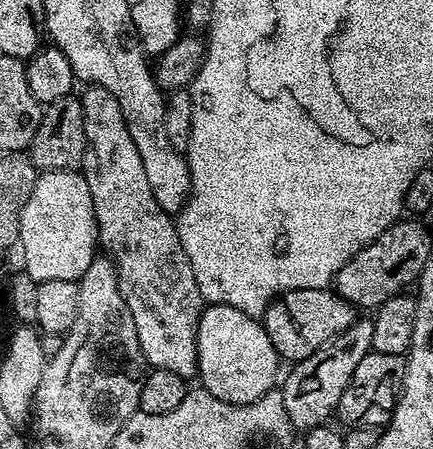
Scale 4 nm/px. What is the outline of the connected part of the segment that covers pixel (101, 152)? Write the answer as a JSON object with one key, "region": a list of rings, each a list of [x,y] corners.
{"region":[[[88,85],[84,90],[87,91],[81,94],[81,101],[87,151],[83,154],[81,173],[89,184],[89,196],[93,196],[100,243],[111,249],[109,254],[119,274],[119,287],[129,304],[129,312],[133,312],[133,324],[137,324],[144,363],[194,379],[199,372],[198,324],[205,303],[179,239],[176,219],[157,204],[157,196],[149,188],[141,152],[137,152],[133,136],[129,136],[121,104],[100,86]]]}

